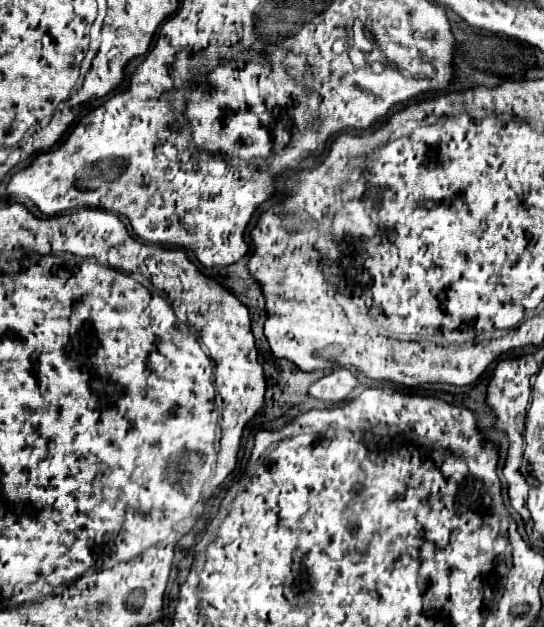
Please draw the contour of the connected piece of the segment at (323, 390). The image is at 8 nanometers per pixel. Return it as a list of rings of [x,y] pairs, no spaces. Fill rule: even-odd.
[[[336,368],[334,372],[330,372],[330,374],[322,376],[320,380],[316,380],[308,388],[308,394],[312,398],[322,400],[322,402],[340,402],[352,392],[352,388],[356,384],[358,384],[358,380],[350,374],[350,370]]]

